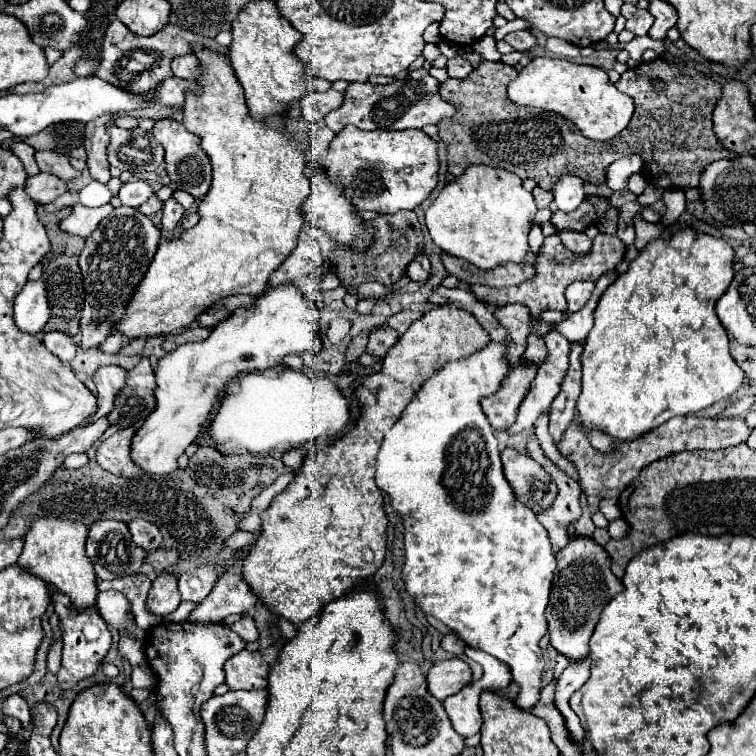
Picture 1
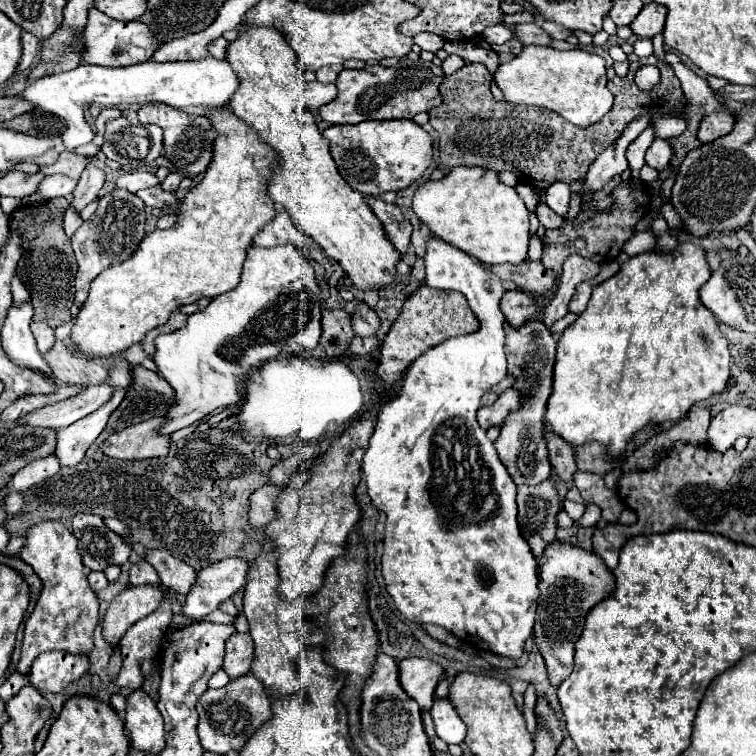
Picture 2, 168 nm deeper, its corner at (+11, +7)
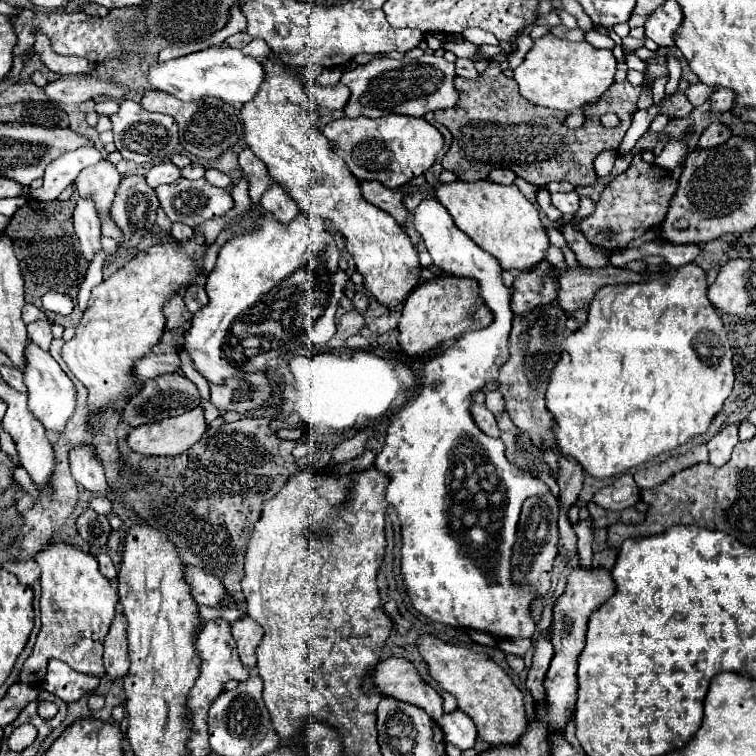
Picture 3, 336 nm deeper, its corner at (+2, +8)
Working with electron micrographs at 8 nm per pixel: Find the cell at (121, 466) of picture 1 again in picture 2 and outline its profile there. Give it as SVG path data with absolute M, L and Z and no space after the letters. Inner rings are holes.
M152 418L140 424L132 424L120 432L114 432L104 444L102 452L120 460L144 460L168 456L170 434L160 436L160 424L164 418Z

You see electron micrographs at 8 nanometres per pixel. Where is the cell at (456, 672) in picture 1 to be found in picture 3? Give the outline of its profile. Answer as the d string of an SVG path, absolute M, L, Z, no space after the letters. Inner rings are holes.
M383 659L375 667L375 675L365 683L365 689L371 687L381 695L389 695L425 709L433 719L439 719L443 715L441 695L429 683L423 681L417 667L409 659Z

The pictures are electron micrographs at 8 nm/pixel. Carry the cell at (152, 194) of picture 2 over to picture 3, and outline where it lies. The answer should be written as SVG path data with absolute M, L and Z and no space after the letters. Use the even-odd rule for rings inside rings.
M177 179L177 183L157 187L155 193L171 221L181 221L193 229L207 219L225 215L233 207L231 193L209 185L205 179Z

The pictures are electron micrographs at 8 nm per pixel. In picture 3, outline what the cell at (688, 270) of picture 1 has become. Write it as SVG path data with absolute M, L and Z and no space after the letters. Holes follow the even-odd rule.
M687 263L681 267L675 267L673 271L665 271L659 275L653 275L651 279L643 279L639 283L621 283L621 285L607 285L597 291L593 303L589 305L589 319L571 335L567 335L561 343L561 359L555 365L547 389L547 409L557 421L555 433L557 433L557 445L563 455L573 457L583 465L587 473L593 477L611 477L617 473L623 473L635 465L641 465L655 455L663 451L671 451L677 445L687 443L691 437L701 435L711 425L713 417L723 409L725 399L731 395L735 381L733 373L733 351L727 341L727 333L721 321L721 315L717 315L717 309L707 299L707 273L697 263Z

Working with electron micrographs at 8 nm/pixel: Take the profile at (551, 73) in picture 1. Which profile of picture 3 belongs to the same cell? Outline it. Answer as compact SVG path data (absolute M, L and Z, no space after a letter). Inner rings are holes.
M543 35L541 39L533 41L533 47L525 55L523 63L513 69L519 91L527 101L555 111L565 111L581 121L587 117L585 109L595 105L611 87L615 81L615 71L617 61L609 49L595 49L585 41L571 43L553 35Z

